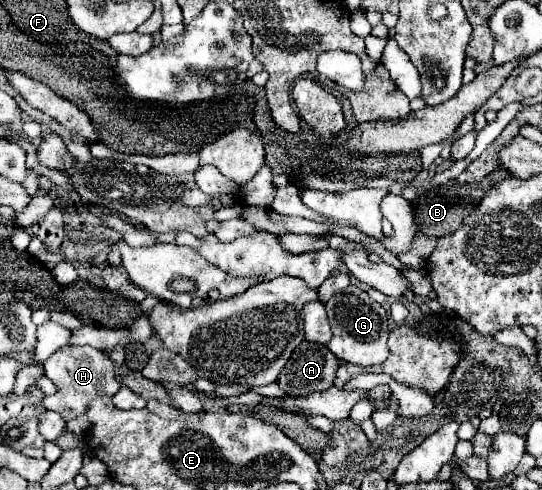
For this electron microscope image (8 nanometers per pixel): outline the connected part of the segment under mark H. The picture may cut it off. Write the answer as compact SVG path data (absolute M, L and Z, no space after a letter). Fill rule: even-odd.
M64 347L58 349L46 363L44 363L46 377L54 381L58 393L44 399L44 407L60 413L64 419L72 419L86 411L86 405L92 397L98 395L114 395L120 389L120 379L116 375L114 363L108 355L94 347Z

